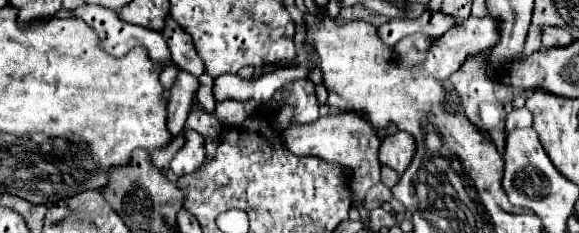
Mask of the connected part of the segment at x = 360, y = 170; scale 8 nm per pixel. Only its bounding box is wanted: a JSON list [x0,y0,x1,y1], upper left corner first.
[286,112,380,210]

